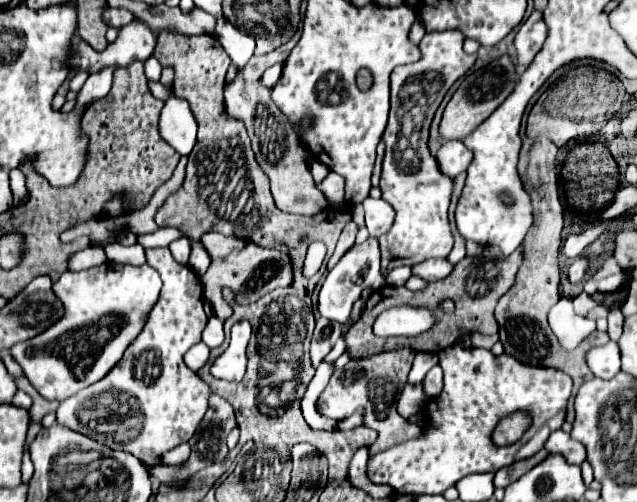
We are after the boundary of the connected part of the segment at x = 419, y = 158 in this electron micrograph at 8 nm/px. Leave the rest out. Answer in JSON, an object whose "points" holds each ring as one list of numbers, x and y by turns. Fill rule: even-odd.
{"points":[[457,29,431,31,419,43,423,57,417,63,397,67,391,75,391,111,383,133,387,149,381,191,383,199,397,211,397,217,393,227,379,237,383,277,397,265,413,267,431,257,447,257,453,249,453,233,447,219,453,179,437,169,437,157,429,153,429,127,445,93,477,61,477,55,467,55,463,51,463,41,465,35]]}

